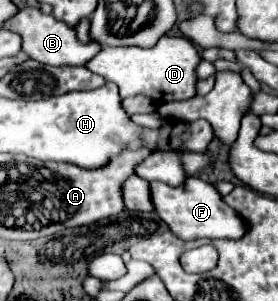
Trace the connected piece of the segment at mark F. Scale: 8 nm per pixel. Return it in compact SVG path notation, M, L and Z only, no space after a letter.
M192 176L184 186L172 188L162 182L152 182L152 202L160 218L170 226L170 230L182 240L198 240L198 238L226 238L236 240L248 232L244 218L236 210L232 210L216 190L216 186Z

